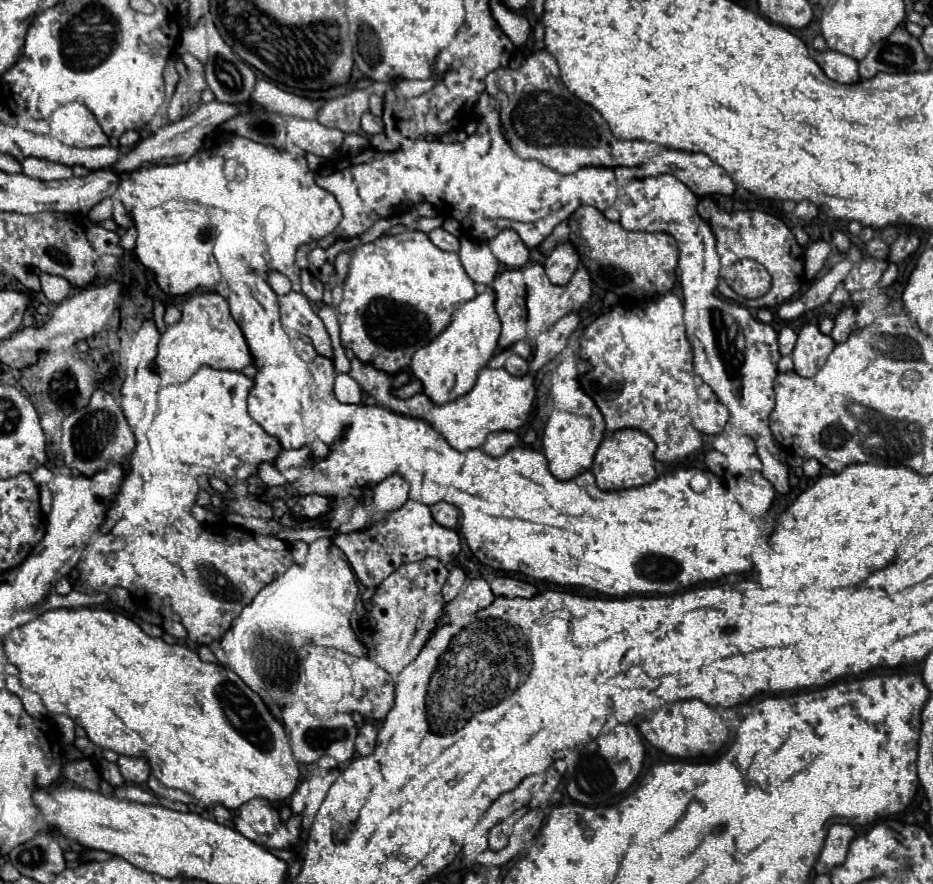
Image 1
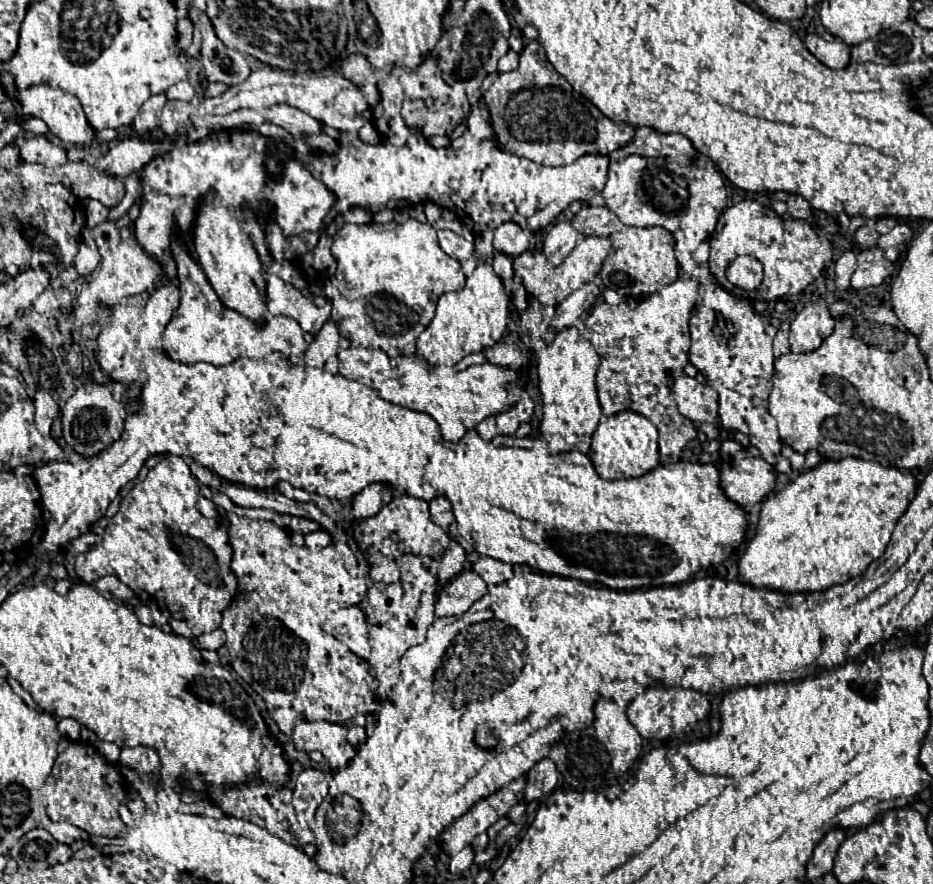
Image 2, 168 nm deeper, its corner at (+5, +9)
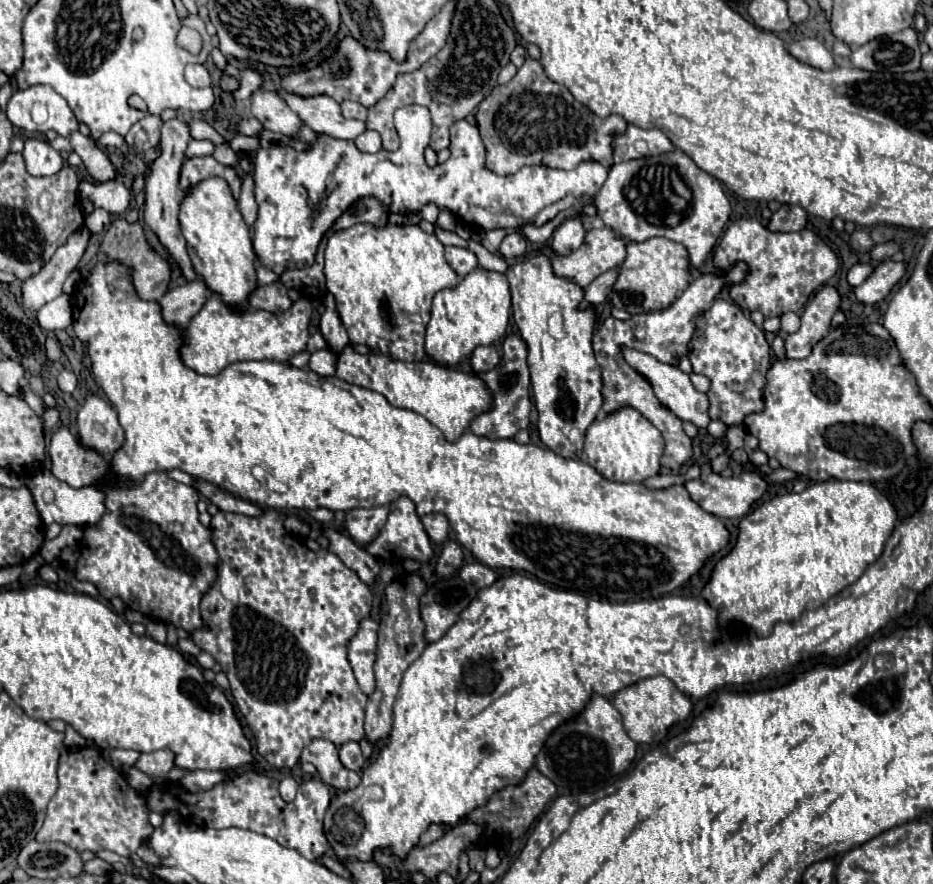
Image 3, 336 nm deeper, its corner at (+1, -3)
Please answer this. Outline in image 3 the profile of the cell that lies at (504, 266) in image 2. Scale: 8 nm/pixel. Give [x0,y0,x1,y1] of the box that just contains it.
[469,241,509,273]

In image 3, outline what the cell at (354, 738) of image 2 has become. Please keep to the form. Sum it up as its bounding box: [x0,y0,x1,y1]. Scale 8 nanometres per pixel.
[339,741,365,771]

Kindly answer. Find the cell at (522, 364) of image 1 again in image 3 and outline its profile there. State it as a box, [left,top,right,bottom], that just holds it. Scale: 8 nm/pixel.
[471,345,501,373]

